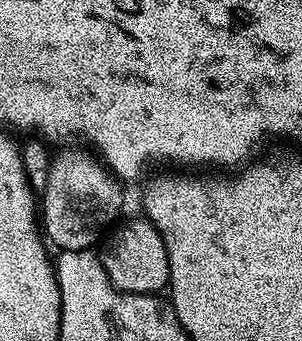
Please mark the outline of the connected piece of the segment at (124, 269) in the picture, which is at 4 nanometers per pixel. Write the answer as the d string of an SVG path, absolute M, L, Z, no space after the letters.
M138 217L138 219L132 219L119 225L117 224L107 234L101 244L101 247L103 247L102 251L100 250L100 258L107 277L121 293L149 295L158 293L158 290L168 285L169 279L169 256L166 255L165 243L163 243L162 237L158 235L157 229L144 217Z

